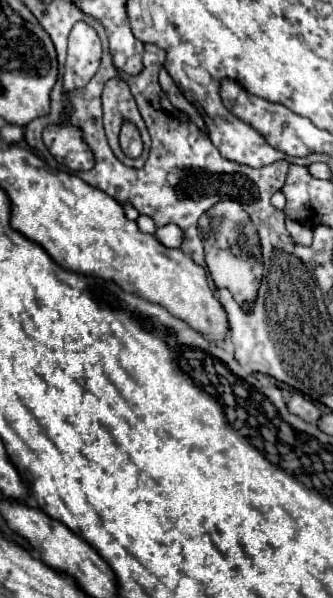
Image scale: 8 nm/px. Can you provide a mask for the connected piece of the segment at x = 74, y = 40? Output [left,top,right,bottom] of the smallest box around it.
[64,21,102,93]

